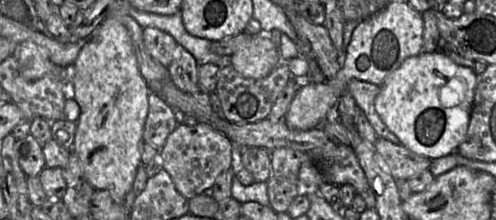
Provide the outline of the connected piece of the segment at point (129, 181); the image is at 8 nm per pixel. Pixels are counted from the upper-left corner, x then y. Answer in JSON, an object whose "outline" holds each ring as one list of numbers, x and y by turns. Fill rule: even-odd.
{"outline":[[107,16,94,29,73,63,72,84,73,99,80,107,80,115,71,152,78,156,85,178,95,190,107,190,116,203,124,204,126,195,132,190,137,168,142,164,141,141,150,91,140,73,130,34,119,20]]}

